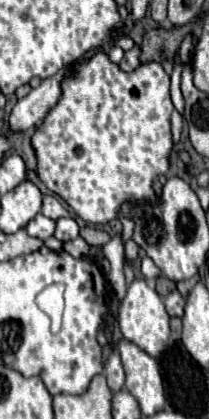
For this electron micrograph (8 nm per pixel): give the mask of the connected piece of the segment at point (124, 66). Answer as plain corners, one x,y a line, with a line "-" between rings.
134,46
134,50
130,50
130,52
126,52
124,54
124,58
120,60
120,70
122,72
132,72
132,70
136,70
138,68
138,54
140,54
140,48
138,46

